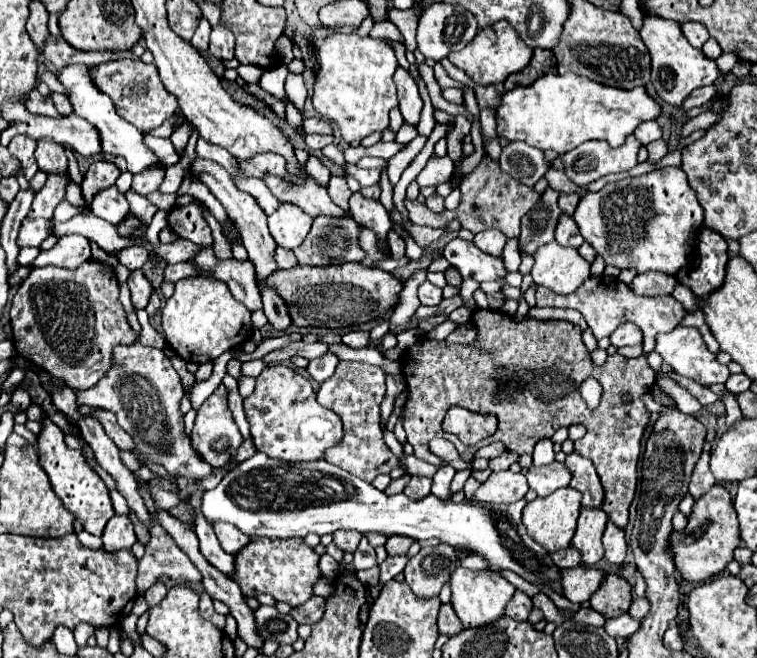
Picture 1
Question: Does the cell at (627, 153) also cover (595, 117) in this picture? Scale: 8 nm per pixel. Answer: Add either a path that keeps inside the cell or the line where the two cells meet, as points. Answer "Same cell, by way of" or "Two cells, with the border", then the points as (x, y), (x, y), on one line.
Two cells, with the border (560, 156), (572, 151), (581, 143), (590, 140), (605, 140), (611, 147), (617, 148), (634, 134)

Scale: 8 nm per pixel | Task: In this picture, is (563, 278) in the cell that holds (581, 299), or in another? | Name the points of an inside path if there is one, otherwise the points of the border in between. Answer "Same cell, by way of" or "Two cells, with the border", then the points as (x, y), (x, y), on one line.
Two cells, with the border (536, 286), (542, 285), (558, 294), (571, 294), (577, 291), (587, 279), (592, 277)

